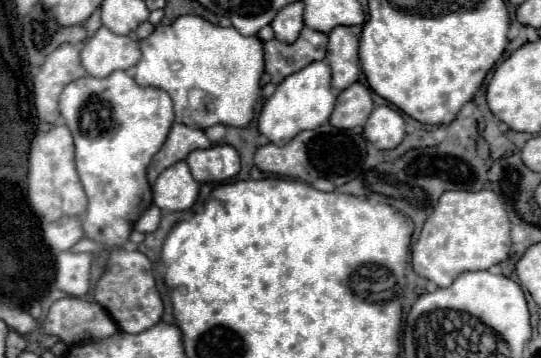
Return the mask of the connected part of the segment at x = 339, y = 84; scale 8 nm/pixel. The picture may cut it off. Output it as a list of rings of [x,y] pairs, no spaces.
[[[337,26],[335,30],[329,32],[325,62],[331,66],[333,72],[331,86],[337,92],[349,88],[359,78],[357,48],[359,48],[359,38],[347,26]]]

